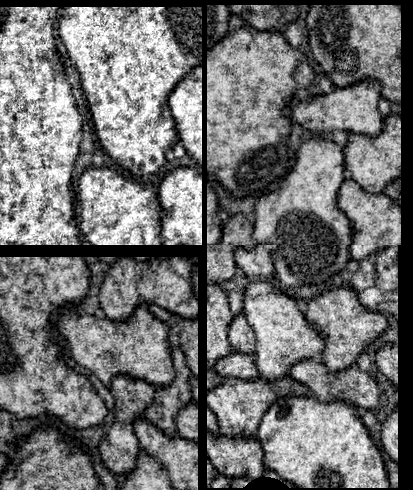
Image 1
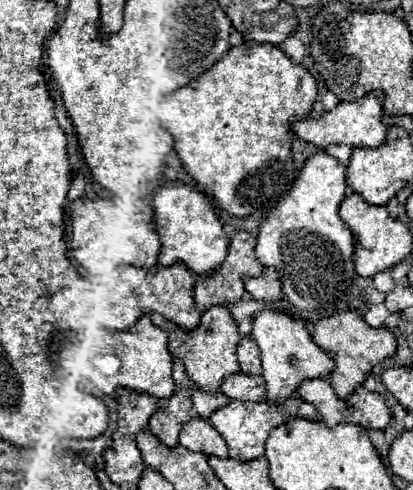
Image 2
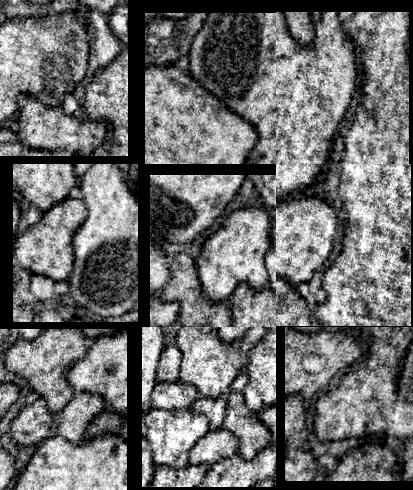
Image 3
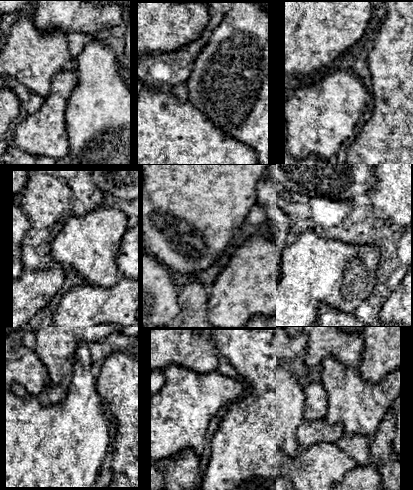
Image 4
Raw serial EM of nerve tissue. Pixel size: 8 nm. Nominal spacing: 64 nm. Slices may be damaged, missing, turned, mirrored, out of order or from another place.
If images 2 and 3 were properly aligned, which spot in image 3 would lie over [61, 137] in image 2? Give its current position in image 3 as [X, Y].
[344, 142]

